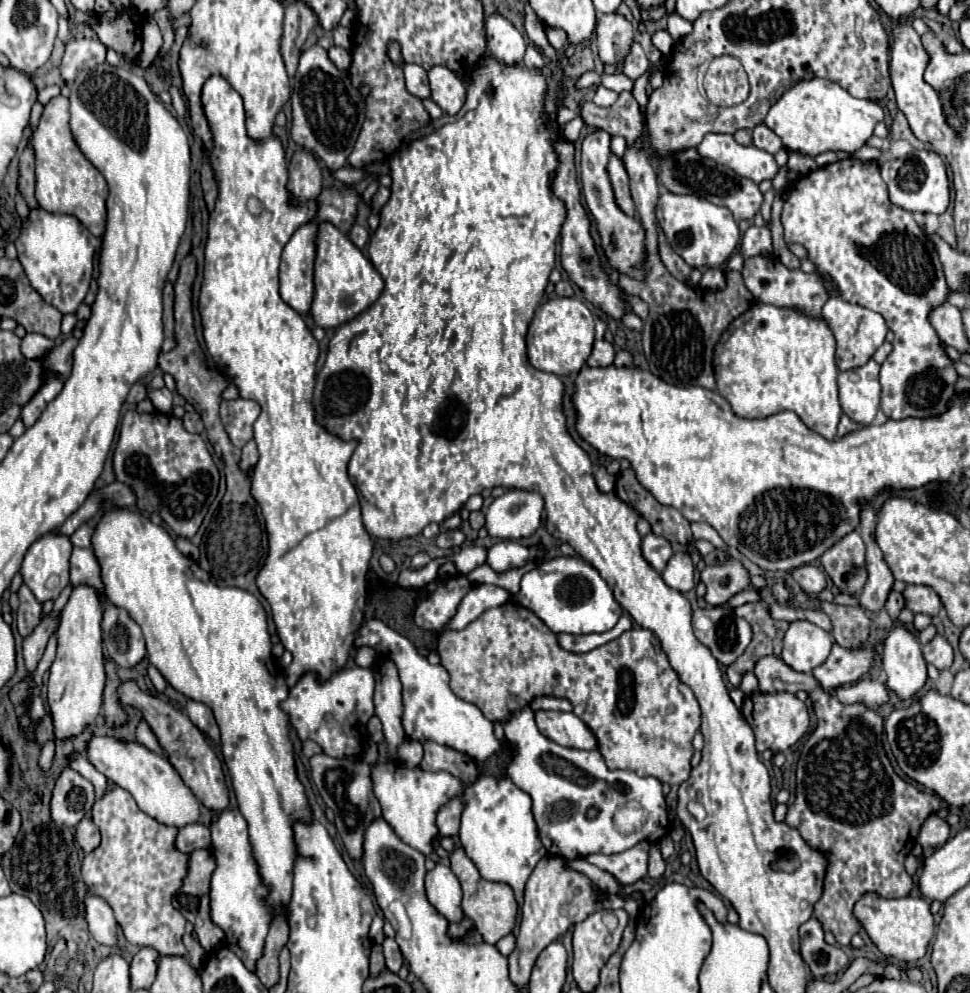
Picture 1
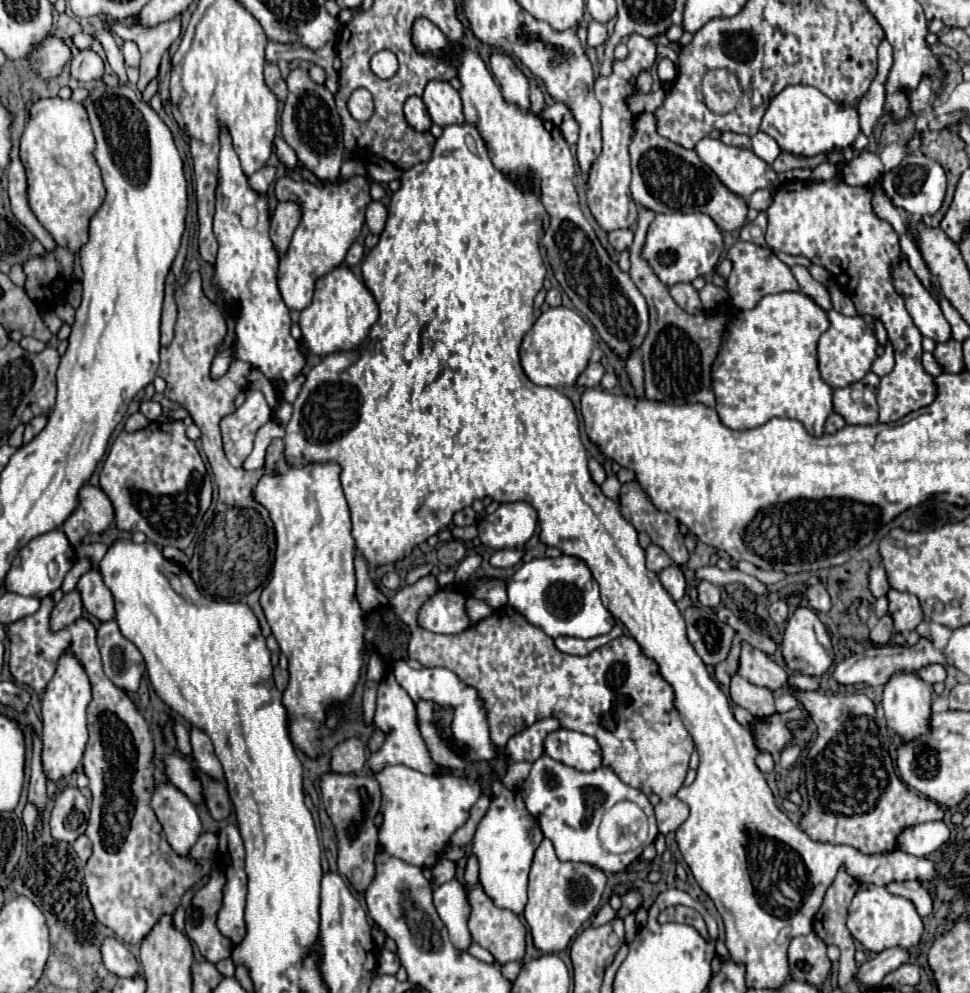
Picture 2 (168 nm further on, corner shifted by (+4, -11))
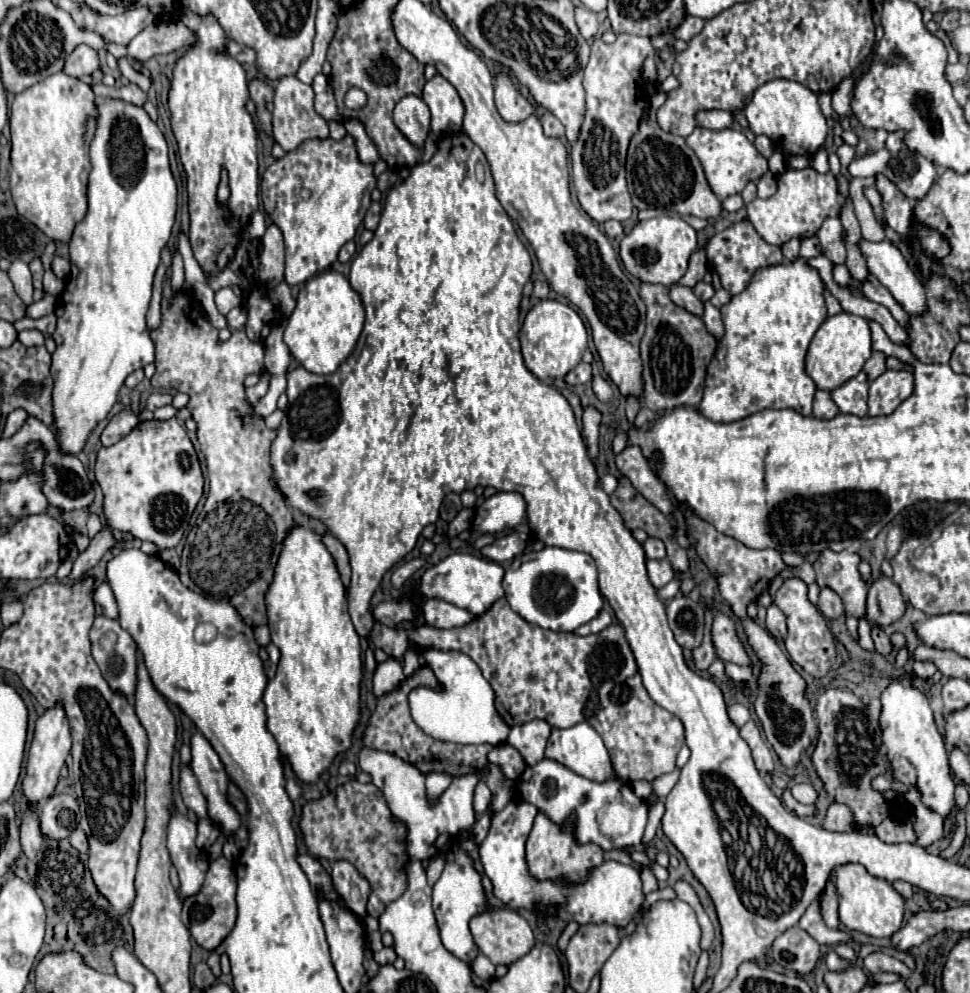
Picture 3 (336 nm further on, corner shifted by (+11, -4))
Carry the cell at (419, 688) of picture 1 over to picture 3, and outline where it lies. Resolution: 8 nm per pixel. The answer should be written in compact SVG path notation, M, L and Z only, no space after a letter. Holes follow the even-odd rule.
M430 649L420 655L420 665L428 665L442 684L441 691L419 687L408 696L412 718L426 734L434 739L462 745L500 745L506 741L510 727L500 719L494 707L494 691L490 683L482 677L478 665L468 655Z

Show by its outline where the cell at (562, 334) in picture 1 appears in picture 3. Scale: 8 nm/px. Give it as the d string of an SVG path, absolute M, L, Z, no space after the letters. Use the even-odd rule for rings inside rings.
M544 299L528 311L520 329L519 341L528 371L538 379L556 379L566 377L566 373L582 361L582 355L588 347L588 331L580 315L570 305Z

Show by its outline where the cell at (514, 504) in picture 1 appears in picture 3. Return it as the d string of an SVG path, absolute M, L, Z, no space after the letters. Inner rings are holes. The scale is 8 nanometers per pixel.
M496 493L486 499L474 515L474 529L480 533L506 533L526 517L526 501L520 493Z

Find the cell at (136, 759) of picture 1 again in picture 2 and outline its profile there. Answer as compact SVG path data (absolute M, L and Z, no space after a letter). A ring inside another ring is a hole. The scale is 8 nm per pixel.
M161 784L155 788L151 806L167 834L167 842L173 852L189 858L189 850L201 834L197 806L171 784Z

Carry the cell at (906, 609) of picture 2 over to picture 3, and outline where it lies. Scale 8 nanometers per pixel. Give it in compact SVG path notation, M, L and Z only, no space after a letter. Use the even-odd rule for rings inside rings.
M880 577L872 583L868 591L868 611L866 617L880 627L892 625L898 619L902 619L906 611L906 601L898 589L896 583L892 583L888 577Z

